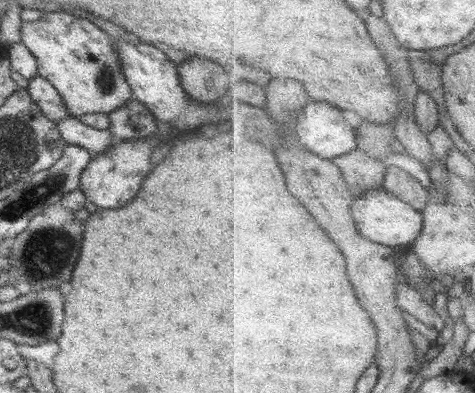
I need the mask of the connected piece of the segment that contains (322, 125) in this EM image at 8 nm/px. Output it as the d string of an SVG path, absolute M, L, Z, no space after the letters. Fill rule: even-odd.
M312 100L297 120L296 134L308 150L330 160L359 149L359 140L356 140L357 129L346 120L344 110L331 102Z

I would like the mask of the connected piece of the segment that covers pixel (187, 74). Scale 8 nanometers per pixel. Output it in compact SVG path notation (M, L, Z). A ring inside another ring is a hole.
M189 57L178 64L179 79L182 88L195 102L219 103L224 101L227 88L244 82L238 73L227 73L221 63L200 57Z

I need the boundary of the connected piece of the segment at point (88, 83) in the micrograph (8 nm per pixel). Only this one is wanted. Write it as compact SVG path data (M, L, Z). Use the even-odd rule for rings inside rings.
M53 8L52 13L44 13L36 21L24 21L21 24L20 43L34 55L38 65L38 75L43 76L62 97L65 107L72 117L83 114L108 114L120 108L132 98L131 88L121 71L121 62L115 53L115 42L104 30L100 30L94 22L66 13L66 9Z

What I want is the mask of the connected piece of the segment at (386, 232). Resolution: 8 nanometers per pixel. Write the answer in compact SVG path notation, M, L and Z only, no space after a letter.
M386 188L372 190L354 204L354 216L362 234L374 242L388 246L412 246L422 236L425 229L425 215L404 199L389 193Z

